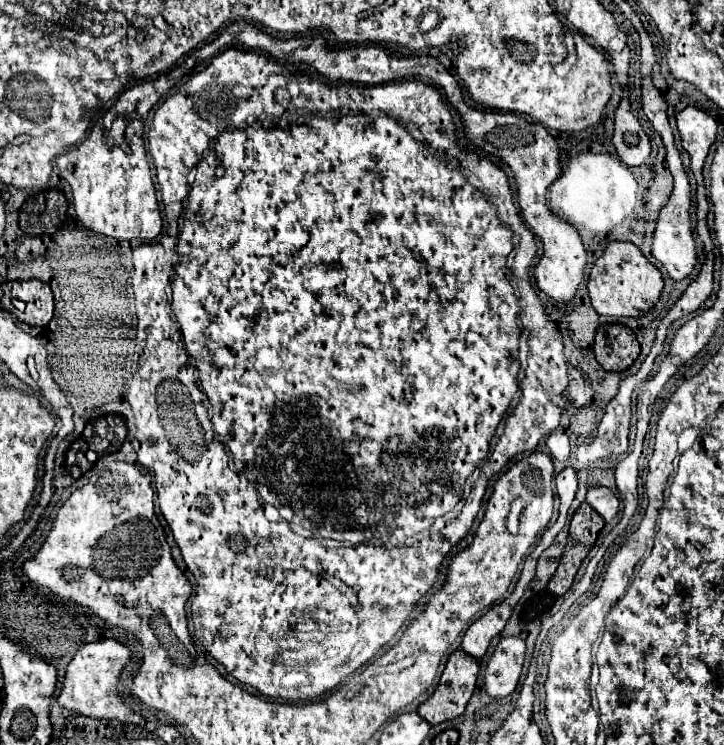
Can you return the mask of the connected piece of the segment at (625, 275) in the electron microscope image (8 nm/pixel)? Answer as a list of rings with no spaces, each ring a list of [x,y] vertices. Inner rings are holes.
[[[612,241],[606,247],[604,255],[596,261],[588,281],[592,307],[596,309],[598,315],[610,315],[610,317],[646,315],[660,299],[662,289],[664,289],[662,273],[642,255],[642,251],[634,243],[624,241]]]

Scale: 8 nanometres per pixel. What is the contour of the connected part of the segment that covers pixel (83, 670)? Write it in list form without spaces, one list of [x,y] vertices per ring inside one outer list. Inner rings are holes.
[[[100,639],[94,643],[88,643],[78,649],[76,657],[70,661],[62,693],[58,697],[58,703],[74,713],[96,717],[96,719],[118,719],[118,721],[130,721],[132,711],[124,705],[124,701],[118,695],[118,677],[122,669],[130,661],[130,649],[116,639]]]

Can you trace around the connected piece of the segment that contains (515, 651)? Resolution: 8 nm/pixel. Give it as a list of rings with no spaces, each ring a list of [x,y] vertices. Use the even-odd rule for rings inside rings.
[[[506,637],[496,645],[488,667],[484,689],[490,697],[502,699],[510,695],[520,679],[524,665],[524,641],[520,637]]]

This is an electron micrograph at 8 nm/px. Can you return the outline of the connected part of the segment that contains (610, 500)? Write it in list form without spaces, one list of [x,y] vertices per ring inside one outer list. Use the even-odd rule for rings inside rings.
[[[588,489],[586,493],[586,501],[606,519],[606,521],[612,521],[616,515],[618,515],[618,509],[620,509],[620,501],[618,497],[610,491],[610,489]]]

